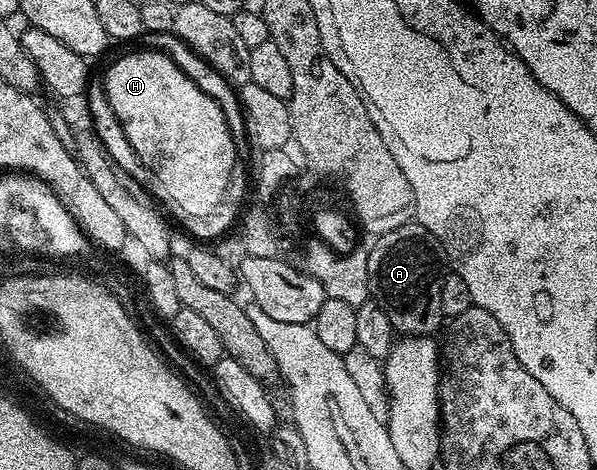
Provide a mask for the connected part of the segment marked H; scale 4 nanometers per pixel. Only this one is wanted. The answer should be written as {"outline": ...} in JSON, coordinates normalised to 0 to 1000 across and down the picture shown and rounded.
{"outline":[[[211,113],[199,130],[188,132],[184,149],[179,151],[178,164],[174,162],[174,196],[181,202],[181,215],[188,219],[188,236],[201,262],[201,270],[208,270],[208,287],[214,287],[214,304],[224,315],[231,336],[238,340],[240,353],[258,366],[260,381],[271,391],[273,406],[291,426],[291,436],[298,443],[298,449],[330,462],[352,457],[372,430],[379,413],[379,398],[385,387],[385,372],[395,355],[392,291],[385,285],[385,266],[379,260],[377,236],[288,123],[276,121],[271,113]]]}

